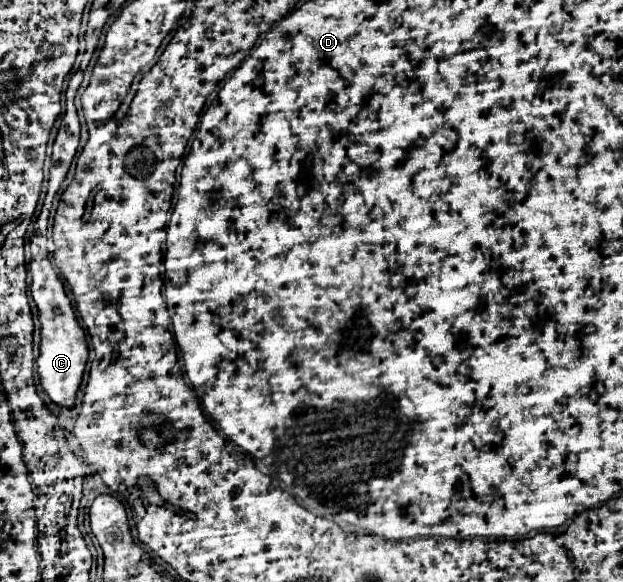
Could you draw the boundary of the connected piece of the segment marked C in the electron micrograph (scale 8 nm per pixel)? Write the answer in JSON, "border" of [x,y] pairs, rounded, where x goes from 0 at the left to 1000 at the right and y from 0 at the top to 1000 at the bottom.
{"border":[[[48,454],[45,457],[51,486],[51,514],[55,514],[55,521],[58,521],[58,527],[61,527],[61,541],[64,541],[64,613],[61,613],[61,620],[58,620],[58,624],[61,624],[64,662],[67,662],[67,668],[77,675],[77,682],[80,682],[90,696],[116,699],[116,696],[119,696],[119,686],[122,686],[122,675],[125,675],[125,668],[128,668],[128,658],[132,658],[132,644],[135,644],[135,634],[138,634],[138,620],[141,620],[141,589],[138,589],[138,576],[135,576],[132,562],[125,558],[125,548],[122,548],[122,538],[119,538],[119,531],[116,531],[116,521],[112,521],[112,514],[109,514],[106,500],[103,500],[103,486],[100,486],[100,483],[96,483],[96,476],[87,469],[87,462],[83,462],[83,459],[67,459],[61,469],[55,469],[55,473],[51,473]]]}

